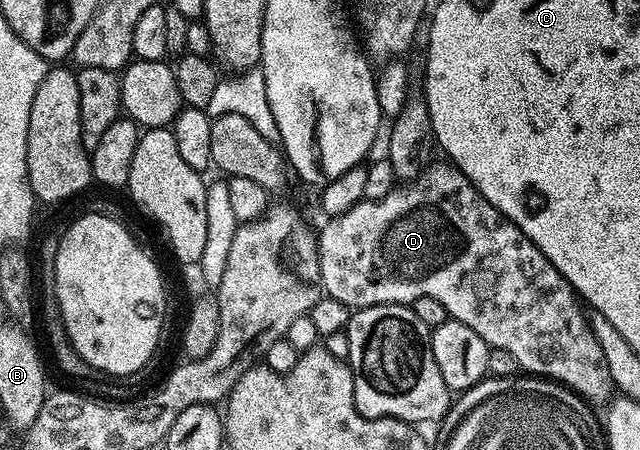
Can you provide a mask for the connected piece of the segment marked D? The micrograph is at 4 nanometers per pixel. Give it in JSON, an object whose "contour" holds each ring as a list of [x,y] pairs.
{"contour":[[[432,162],[414,182],[398,186],[384,199],[358,203],[349,213],[326,220],[323,232],[317,235],[318,280],[326,298],[358,309],[382,303],[409,305],[417,297],[434,297],[445,305],[450,318],[469,325],[488,347],[513,353],[524,372],[558,381],[587,401],[606,404],[613,393],[609,365],[605,365],[605,355],[587,324],[574,287],[515,222],[485,201],[455,166],[442,162]]]}

